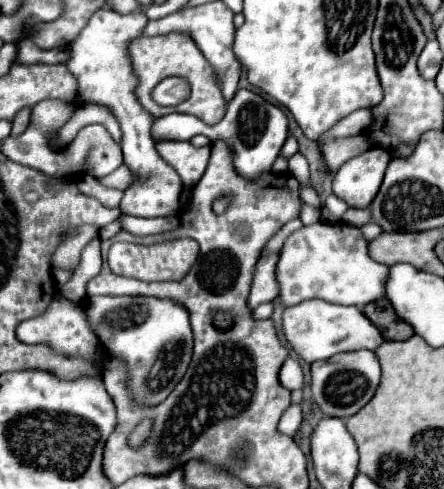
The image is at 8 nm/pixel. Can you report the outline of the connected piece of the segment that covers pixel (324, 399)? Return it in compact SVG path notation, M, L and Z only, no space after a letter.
M356 350L356 352L336 354L330 360L314 362L310 366L310 374L312 374L312 382L310 382L312 400L322 410L322 414L348 418L356 414L374 396L378 380L380 380L380 364L374 352Z

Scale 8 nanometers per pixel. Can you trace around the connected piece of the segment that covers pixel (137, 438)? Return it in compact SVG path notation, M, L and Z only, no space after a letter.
M142 422L136 430L134 430L134 434L130 436L130 444L136 448L136 446L142 446L142 442L148 438L148 434L150 434L150 422Z

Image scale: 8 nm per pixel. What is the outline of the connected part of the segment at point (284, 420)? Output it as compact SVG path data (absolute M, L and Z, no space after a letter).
M290 404L288 410L282 414L280 422L278 422L278 430L282 434L288 434L288 436L294 436L294 432L298 430L302 422L302 414L300 414L300 406L298 404Z

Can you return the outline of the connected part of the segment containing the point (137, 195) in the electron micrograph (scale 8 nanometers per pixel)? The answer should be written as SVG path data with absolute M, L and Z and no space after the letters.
M112 8L96 10L88 26L80 32L76 42L72 44L72 56L66 62L66 66L78 80L80 100L84 102L94 100L102 106L108 106L122 128L120 146L124 152L124 164L132 170L132 174L136 174L136 182L132 182L132 186L124 190L120 210L130 216L142 216L142 218L176 216L180 206L182 182L180 176L168 166L168 162L164 162L164 158L156 154L156 146L150 136L150 126L154 122L154 116L148 114L134 96L136 76L132 74L132 66L126 50L130 40L142 34L146 22L148 18L144 16L142 10L136 10L132 14L118 14Z

